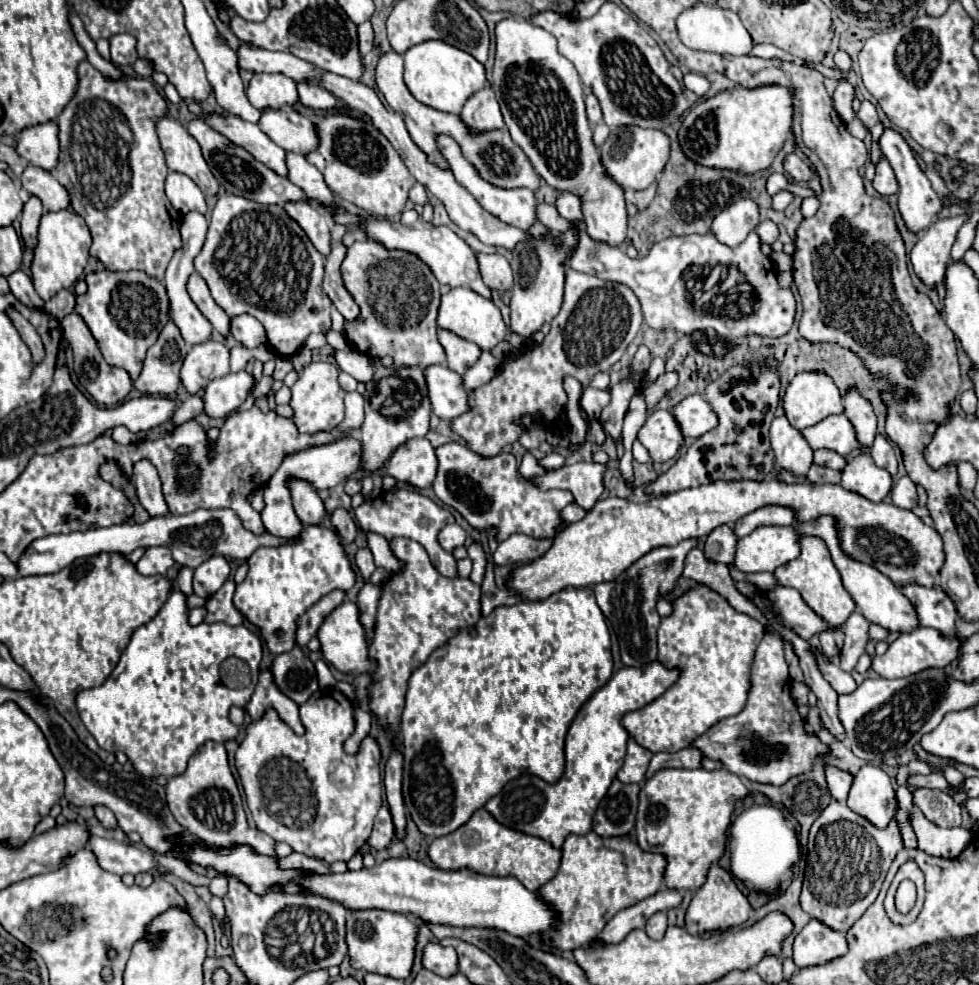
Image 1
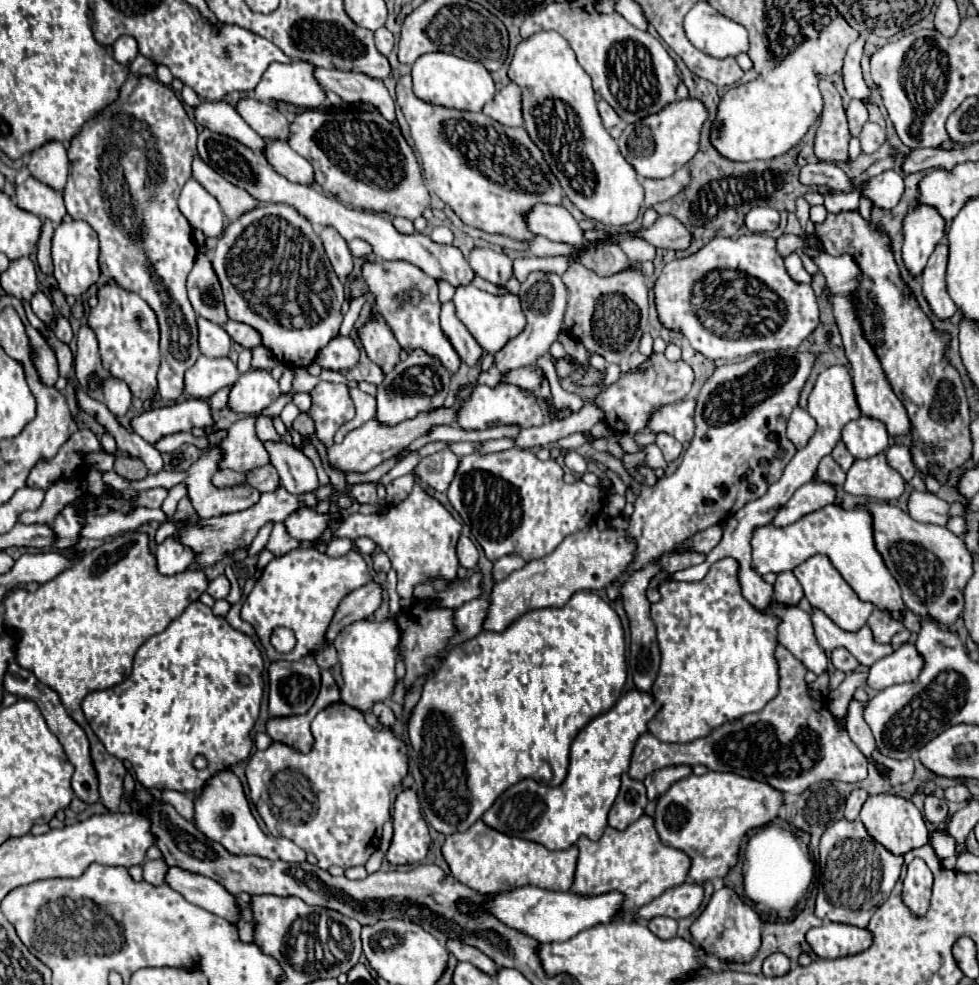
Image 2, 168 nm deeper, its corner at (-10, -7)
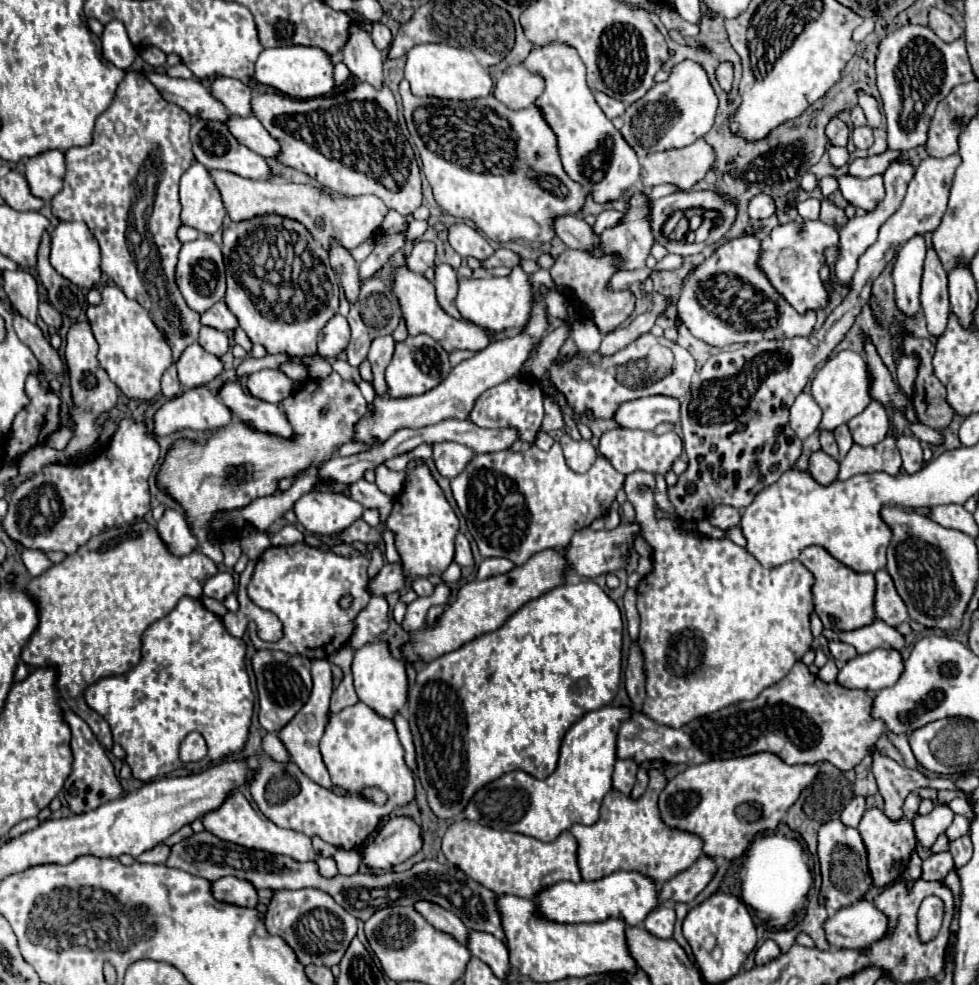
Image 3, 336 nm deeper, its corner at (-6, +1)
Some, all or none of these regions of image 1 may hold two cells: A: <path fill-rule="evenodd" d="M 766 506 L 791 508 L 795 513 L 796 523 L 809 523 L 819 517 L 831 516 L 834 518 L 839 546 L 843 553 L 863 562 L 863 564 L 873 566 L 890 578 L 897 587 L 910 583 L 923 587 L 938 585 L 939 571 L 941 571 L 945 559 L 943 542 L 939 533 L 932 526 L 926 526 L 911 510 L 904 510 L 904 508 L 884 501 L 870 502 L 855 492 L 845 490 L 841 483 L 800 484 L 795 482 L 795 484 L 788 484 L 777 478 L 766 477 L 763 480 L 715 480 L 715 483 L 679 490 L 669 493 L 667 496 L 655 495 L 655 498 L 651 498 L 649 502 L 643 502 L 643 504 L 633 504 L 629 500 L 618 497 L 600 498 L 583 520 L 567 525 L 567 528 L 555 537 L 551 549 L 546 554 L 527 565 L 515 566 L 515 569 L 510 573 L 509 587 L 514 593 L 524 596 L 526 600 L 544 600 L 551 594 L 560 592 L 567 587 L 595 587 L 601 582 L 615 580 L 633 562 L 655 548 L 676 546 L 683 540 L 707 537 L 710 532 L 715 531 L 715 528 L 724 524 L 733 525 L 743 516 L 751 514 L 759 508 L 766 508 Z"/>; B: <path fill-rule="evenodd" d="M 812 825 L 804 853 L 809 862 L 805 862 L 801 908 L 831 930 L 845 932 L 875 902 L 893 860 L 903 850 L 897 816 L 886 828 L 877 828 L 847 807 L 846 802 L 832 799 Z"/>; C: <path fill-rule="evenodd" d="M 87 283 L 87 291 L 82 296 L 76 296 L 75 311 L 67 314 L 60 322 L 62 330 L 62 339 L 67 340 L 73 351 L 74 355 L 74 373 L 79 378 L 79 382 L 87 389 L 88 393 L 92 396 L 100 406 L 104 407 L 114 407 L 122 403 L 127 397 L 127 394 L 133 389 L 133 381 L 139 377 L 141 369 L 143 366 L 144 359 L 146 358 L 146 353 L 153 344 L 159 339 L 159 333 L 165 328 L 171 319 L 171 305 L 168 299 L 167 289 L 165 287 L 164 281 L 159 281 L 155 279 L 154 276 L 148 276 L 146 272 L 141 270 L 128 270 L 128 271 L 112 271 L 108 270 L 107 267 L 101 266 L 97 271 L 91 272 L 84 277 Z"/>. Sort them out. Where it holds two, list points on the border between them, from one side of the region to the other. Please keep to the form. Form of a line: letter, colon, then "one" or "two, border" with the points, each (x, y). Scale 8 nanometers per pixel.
A: one
B: one
C: two, border (74, 312), (88, 327), (102, 357), (111, 365), (122, 367), (132, 381)

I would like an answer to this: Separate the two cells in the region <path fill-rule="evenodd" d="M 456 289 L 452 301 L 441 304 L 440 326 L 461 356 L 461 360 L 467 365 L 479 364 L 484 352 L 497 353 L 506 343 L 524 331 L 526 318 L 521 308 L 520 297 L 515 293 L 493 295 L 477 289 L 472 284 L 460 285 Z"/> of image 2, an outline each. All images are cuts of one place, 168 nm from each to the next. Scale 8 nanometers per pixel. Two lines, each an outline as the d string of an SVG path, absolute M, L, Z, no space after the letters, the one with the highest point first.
M472 284L460 285L456 289L452 303L455 306L457 318L469 329L484 352L497 353L505 347L506 343L524 331L526 318L521 308L520 297L515 293L493 295L493 293L477 289Z
M452 301L441 304L440 326L448 339L461 356L461 360L469 366L480 363L484 349L475 341L469 329L457 318Z

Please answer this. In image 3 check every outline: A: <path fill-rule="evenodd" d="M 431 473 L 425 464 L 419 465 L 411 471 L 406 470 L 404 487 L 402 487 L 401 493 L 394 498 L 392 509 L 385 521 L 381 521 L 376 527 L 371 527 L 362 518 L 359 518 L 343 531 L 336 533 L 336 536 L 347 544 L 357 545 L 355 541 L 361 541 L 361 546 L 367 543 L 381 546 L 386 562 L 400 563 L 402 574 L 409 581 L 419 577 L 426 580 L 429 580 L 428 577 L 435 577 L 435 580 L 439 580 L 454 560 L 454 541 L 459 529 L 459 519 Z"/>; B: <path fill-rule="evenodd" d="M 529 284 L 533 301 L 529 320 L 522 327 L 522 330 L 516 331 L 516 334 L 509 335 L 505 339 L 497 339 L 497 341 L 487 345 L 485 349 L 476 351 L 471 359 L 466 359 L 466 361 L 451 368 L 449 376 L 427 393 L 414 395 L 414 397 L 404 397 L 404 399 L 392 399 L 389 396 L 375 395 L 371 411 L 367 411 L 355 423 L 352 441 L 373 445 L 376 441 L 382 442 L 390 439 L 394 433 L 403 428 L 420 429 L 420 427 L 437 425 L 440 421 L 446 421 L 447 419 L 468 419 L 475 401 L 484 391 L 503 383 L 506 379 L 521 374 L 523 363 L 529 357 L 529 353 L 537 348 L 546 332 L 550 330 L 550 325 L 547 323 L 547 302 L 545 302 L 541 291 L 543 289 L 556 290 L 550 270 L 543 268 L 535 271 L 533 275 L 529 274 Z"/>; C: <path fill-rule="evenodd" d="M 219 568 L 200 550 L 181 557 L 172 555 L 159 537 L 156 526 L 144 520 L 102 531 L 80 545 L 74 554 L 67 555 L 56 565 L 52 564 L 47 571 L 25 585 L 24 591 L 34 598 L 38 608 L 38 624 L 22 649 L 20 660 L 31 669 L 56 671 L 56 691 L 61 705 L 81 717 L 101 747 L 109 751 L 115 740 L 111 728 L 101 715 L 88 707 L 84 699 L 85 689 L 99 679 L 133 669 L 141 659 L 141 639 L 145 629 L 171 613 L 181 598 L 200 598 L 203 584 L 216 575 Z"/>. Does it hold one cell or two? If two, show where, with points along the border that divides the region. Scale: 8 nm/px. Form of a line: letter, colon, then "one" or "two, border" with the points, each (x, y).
A: two, border (381, 545), (381, 537), (387, 530), (393, 536), (393, 546), (400, 562)
B: one
C: one

